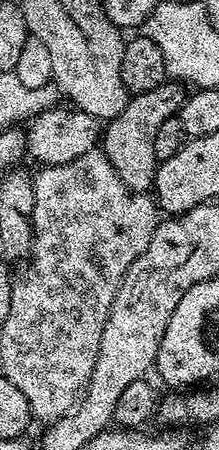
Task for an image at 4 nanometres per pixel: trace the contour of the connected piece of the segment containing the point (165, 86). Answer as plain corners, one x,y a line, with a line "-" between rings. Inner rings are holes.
164,81
157,85
157,89
149,89
149,93
131,95
125,109
121,109
121,113
117,113
117,117
106,124
101,135
101,149
105,157
109,157
109,165
113,165
117,177
121,177
130,191
147,193
152,190
157,166
153,153
153,137
157,134
161,121
169,121
178,116
187,96
188,92
182,82

